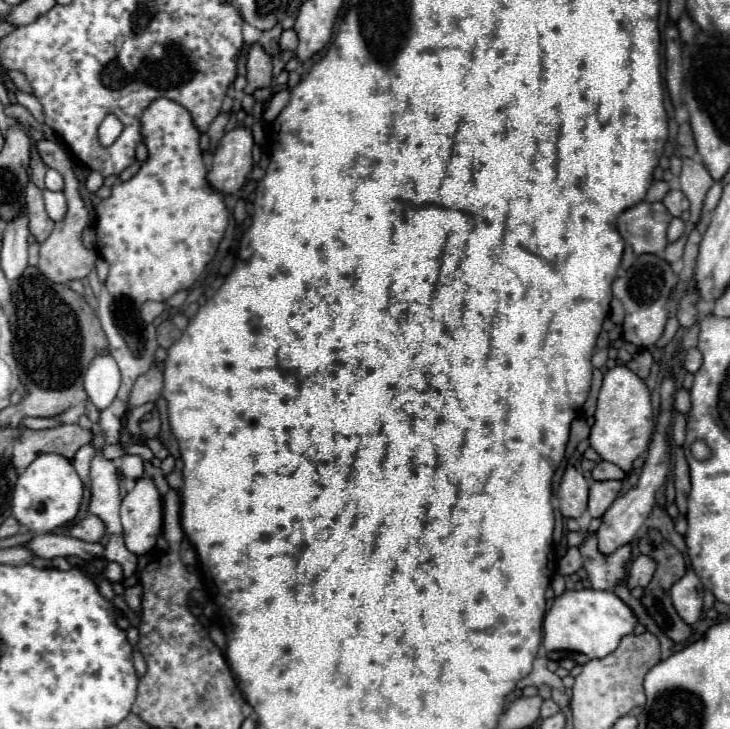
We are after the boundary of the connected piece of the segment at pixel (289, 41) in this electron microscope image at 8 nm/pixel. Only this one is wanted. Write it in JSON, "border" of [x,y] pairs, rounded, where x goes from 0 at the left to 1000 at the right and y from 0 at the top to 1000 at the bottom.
{"border":[[[390,40],[390,43],[388,43],[388,48],[385,48],[385,56],[382,56],[385,67],[404,70],[404,67],[407,67],[407,59],[410,59],[410,53],[407,53],[407,45],[404,45],[401,40]]]}

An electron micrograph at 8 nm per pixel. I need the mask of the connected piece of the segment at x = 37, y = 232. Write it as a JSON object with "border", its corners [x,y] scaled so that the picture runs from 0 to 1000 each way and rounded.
{"border":[[[40,248],[40,257],[37,257],[37,298],[40,298],[40,320],[53,333],[59,333],[70,322],[75,306],[67,300],[62,289],[59,259],[53,259],[45,248]]]}

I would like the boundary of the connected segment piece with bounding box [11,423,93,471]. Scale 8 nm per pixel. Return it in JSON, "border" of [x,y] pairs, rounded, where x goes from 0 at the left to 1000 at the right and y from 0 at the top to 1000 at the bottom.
{"border":[[[105,580],[59,591],[29,586],[29,599],[21,605],[18,613],[18,641],[23,641],[23,646],[32,646],[53,621],[78,621],[100,630],[114,610],[125,608],[125,602],[127,591],[114,588]]]}

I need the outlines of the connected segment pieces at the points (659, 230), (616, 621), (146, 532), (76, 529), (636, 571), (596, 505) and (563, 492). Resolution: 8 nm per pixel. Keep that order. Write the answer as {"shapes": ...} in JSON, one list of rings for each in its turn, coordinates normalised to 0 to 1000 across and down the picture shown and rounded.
{"shapes":[[[[878,276],[848,295],[845,314],[851,317],[851,325],[867,339],[870,350],[900,350],[914,339],[911,317],[919,300],[922,298],[908,278]]],[[[774,811],[760,819],[755,835],[744,849],[744,888],[749,901],[758,907],[785,904],[793,912],[801,912],[807,904],[829,901],[840,896],[851,879],[851,874],[862,871],[873,857],[864,835],[837,811]]],[[[196,654],[166,690],[171,748],[185,761],[199,761],[215,748],[221,731],[221,679],[207,657]]],[[[116,709],[114,715],[105,715],[100,717],[95,726],[92,726],[92,734],[95,737],[103,737],[103,739],[111,739],[111,742],[136,742],[141,737],[144,726],[141,726],[141,717],[133,712],[133,709]]],[[[873,761],[870,767],[864,767],[862,781],[859,781],[859,794],[856,794],[859,808],[886,805],[895,786],[897,786],[897,772],[884,761]]],[[[812,660],[807,671],[810,709],[826,709],[826,704],[848,682],[848,671],[851,671],[851,660]]],[[[779,638],[771,649],[771,657],[766,663],[766,701],[771,709],[793,709],[801,698],[804,698],[804,660],[801,654],[785,641]]]]}

